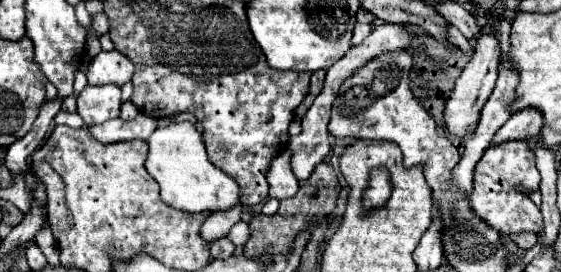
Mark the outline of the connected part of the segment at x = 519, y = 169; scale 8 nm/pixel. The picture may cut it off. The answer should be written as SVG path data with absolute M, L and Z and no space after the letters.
M504 142L494 148L488 148L484 158L474 168L474 192L470 194L472 208L482 220L500 230L502 240L506 240L510 234L520 234L524 230L540 232L542 228L542 216L538 206L526 194L516 190L538 190L540 172L534 160L534 152L528 150L526 142Z

